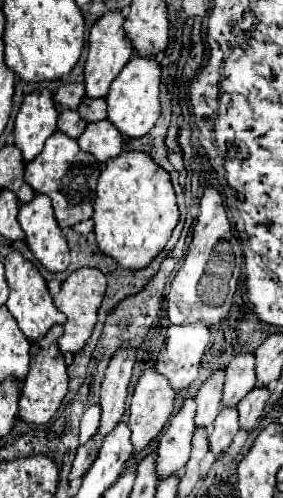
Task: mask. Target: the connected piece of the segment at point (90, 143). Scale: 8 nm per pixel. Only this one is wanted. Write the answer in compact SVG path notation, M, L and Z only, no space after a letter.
M102 119L96 123L88 123L86 131L78 137L78 143L84 151L92 153L102 163L122 153L124 137L114 123L110 123L108 119Z

